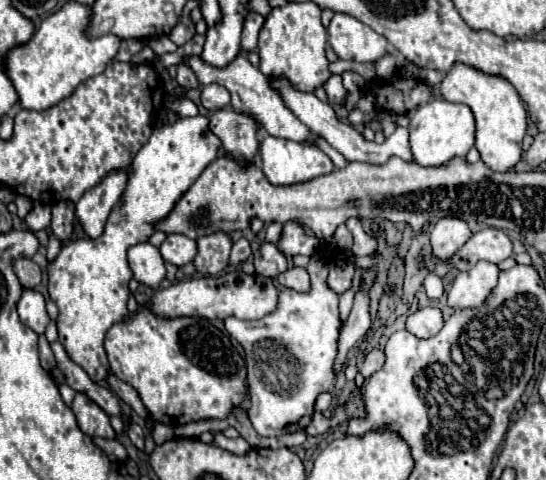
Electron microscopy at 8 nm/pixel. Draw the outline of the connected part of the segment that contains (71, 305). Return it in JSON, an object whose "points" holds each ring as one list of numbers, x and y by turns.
{"points":[[206,116,178,118,174,124,154,128,150,140,138,150,128,166,126,190,112,208,104,234,94,240,68,240,62,244,58,256,48,262,48,292,60,310,56,320,58,340,70,360,84,368,96,384,108,376,108,356,104,350,106,332,128,314,126,302,132,294,128,288,132,280,126,258,128,248,148,242,156,232,156,224,168,218,182,194,198,180,202,170,218,158,218,148,220,142,216,142,216,136,208,130]]}

